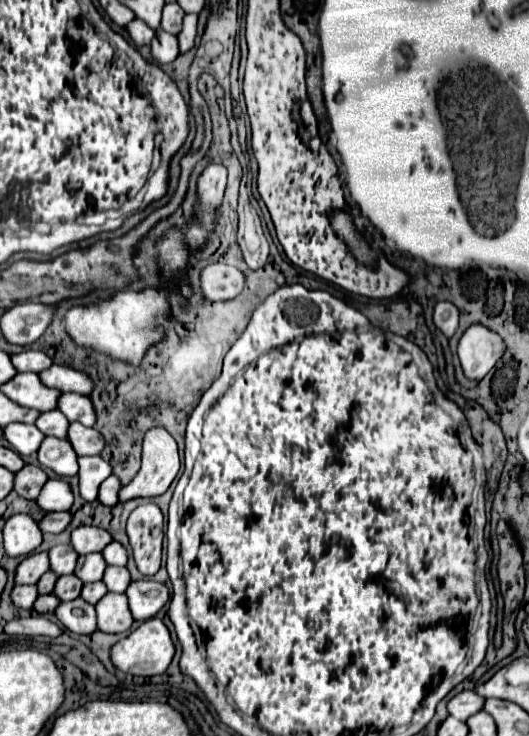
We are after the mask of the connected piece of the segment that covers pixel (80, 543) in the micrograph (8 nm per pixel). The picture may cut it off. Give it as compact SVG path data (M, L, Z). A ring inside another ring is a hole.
M78 526L72 532L72 546L78 554L102 552L102 546L110 544L112 540L114 540L112 534L98 526Z

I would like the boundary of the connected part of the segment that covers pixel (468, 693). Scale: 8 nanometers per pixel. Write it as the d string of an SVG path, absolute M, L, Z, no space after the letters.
M464 690L464 692L456 694L456 696L448 702L448 712L450 712L452 716L460 718L460 720L466 720L466 718L470 718L472 714L480 712L482 706L484 706L484 702L486 702L484 696L472 692L472 690Z

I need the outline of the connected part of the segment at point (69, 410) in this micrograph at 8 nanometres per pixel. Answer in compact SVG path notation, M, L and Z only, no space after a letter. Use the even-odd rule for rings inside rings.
M62 394L58 402L58 410L68 416L70 422L82 422L84 426L94 426L96 424L96 414L94 414L94 404L88 396L82 394Z

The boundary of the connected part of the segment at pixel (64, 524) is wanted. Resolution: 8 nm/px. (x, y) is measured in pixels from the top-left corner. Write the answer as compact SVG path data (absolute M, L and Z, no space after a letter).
M50 512L46 514L46 518L40 522L40 530L42 532L52 532L52 534L60 534L64 532L72 522L72 514L70 512Z

